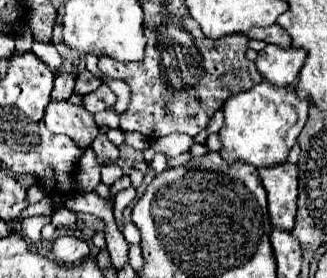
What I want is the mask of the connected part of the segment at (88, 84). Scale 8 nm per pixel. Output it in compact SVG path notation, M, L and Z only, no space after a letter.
M84 69L84 71L78 73L78 81L76 81L76 95L84 97L84 95L96 91L100 85L102 85L102 81L96 79L88 69Z

